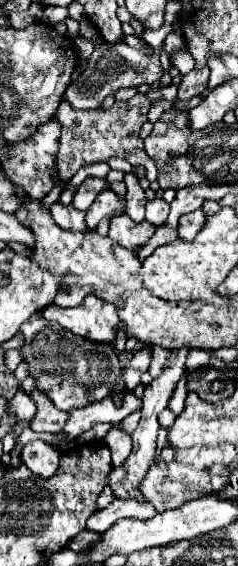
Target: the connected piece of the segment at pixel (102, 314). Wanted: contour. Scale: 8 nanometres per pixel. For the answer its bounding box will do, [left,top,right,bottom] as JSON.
[43,296,119,344]

